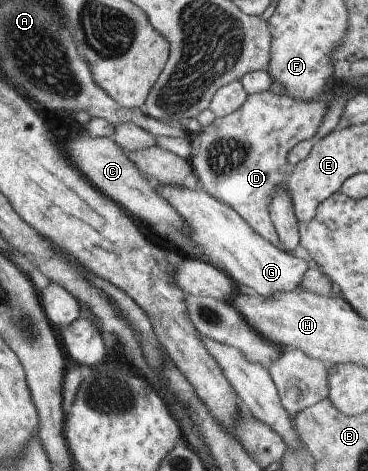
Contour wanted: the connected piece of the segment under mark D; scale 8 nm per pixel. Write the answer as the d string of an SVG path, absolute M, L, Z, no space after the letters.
M269 89L246 96L242 105L230 115L215 116L214 120L204 126L200 133L191 139L193 156L189 159L191 171L196 175L203 190L215 200L232 208L262 239L280 248L280 242L269 218L268 206L275 190L286 181L290 165L286 163L286 153L303 139L313 139L318 124L324 115L326 104L323 101L300 102L284 94L272 93Z

